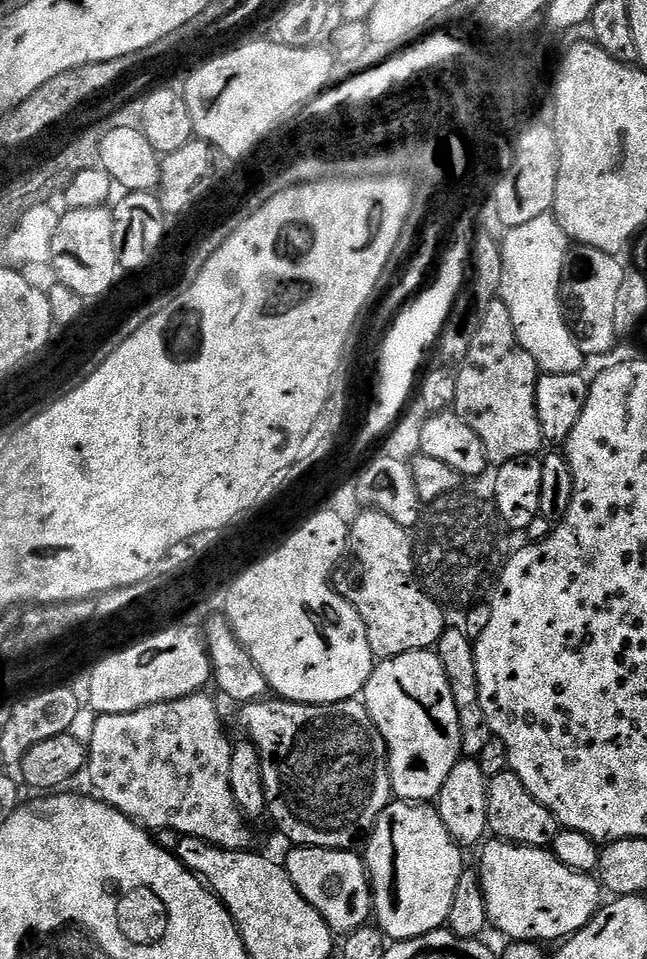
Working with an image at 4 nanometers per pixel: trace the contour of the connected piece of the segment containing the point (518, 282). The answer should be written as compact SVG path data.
M548 214L507 229L499 245L502 254L499 299L504 300L506 310L510 310L518 342L528 351L530 358L534 358L541 373L579 373L586 364L586 357L572 337L572 330L564 316L564 306L560 303L562 266L570 251L567 234L555 215Z

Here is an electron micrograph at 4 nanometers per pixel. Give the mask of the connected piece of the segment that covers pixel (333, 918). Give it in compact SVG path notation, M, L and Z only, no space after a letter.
M296 846L286 859L288 877L294 882L298 894L322 914L324 921L330 926L334 934L347 934L365 927L373 919L372 914L372 882L368 879L368 869L362 859L361 853L356 850L343 848L305 848Z

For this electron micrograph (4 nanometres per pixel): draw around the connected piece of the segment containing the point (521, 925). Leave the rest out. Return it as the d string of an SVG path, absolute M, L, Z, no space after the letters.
M499 838L489 839L483 848L478 875L488 923L509 936L509 941L560 942L581 932L600 911L599 879L587 872L570 870L548 848L525 848L523 844L509 844Z

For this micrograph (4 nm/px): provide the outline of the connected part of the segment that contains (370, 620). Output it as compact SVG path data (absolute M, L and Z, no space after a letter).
M360 510L356 521L351 521L348 530L350 556L356 559L356 568L360 573L356 576L356 589L347 593L346 598L354 606L354 610L358 610L366 626L370 650L377 661L389 660L407 652L435 649L446 627L445 609L419 583L412 584L412 579L417 579L418 576L418 565L414 555L413 537L411 540L408 536L411 536L409 529L398 526L389 516L371 510Z

